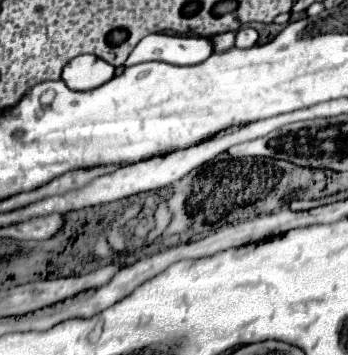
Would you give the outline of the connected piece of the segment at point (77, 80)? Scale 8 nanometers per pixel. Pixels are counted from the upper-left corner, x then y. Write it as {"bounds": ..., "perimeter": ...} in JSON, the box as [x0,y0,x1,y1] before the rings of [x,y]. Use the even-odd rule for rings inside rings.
{"bounds":[63,56,115,90],"perimeter":[[[77,56],[63,68],[63,82],[71,90],[93,90],[109,82],[115,68],[97,56]]]}

